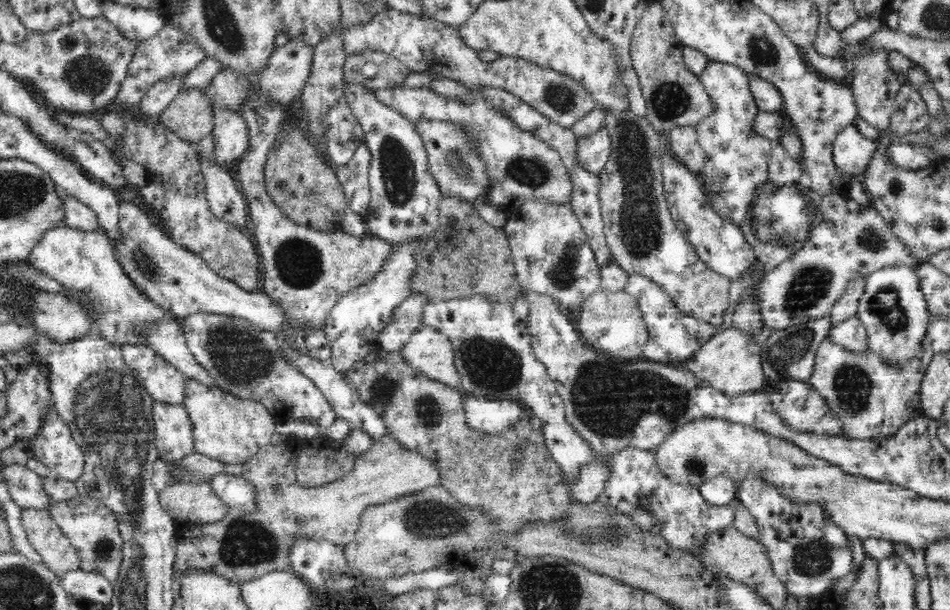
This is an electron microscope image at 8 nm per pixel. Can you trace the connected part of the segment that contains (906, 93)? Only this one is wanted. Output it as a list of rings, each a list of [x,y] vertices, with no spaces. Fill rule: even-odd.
[[[909,84],[902,85],[895,99],[889,128],[891,132],[904,136],[910,132],[927,130],[932,114],[929,113],[927,104],[918,90]]]

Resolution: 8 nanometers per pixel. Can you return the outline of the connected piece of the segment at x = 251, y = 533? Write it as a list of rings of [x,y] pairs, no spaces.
[[[278,432],[271,436],[270,444],[262,446],[260,450],[242,464],[242,474],[254,486],[257,497],[256,508],[250,514],[229,508],[225,518],[212,524],[186,525],[178,531],[178,544],[175,548],[174,574],[180,578],[188,570],[211,572],[216,576],[227,578],[234,584],[242,584],[264,576],[272,571],[288,570],[291,566],[289,550],[291,544],[298,538],[330,541],[335,545],[345,547],[352,542],[355,532],[359,529],[362,513],[368,507],[386,504],[400,496],[410,496],[429,487],[440,485],[440,471],[432,462],[424,458],[419,452],[405,449],[394,438],[380,437],[372,439],[370,448],[355,458],[352,472],[346,473],[341,479],[317,488],[300,486],[295,476],[298,452],[307,446],[310,440],[298,439],[292,435]]]

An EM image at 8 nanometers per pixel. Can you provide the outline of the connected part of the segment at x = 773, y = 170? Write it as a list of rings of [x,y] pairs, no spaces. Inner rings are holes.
[[[774,144],[769,161],[769,180],[768,183],[777,186],[792,184],[794,182],[804,182],[804,174],[801,165],[796,161],[786,148],[781,144]]]

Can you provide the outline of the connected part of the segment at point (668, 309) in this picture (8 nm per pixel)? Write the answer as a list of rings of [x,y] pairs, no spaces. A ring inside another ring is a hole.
[[[629,275],[625,291],[638,301],[641,315],[647,324],[649,337],[644,345],[642,358],[664,364],[684,362],[690,356],[694,356],[694,352],[698,352],[702,345],[706,344],[706,341],[717,332],[712,324],[678,310],[670,295],[644,275]]]

